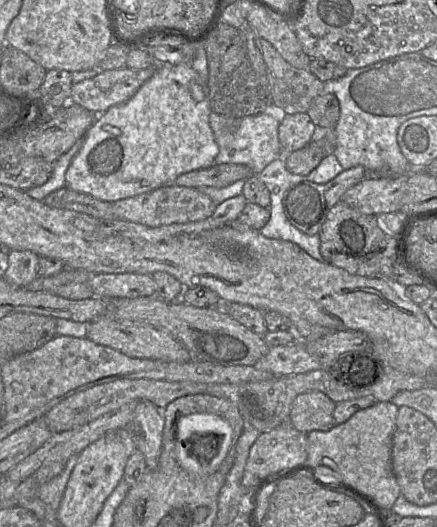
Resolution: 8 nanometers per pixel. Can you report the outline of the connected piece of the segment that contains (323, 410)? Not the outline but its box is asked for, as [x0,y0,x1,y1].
[289,391,336,431]

